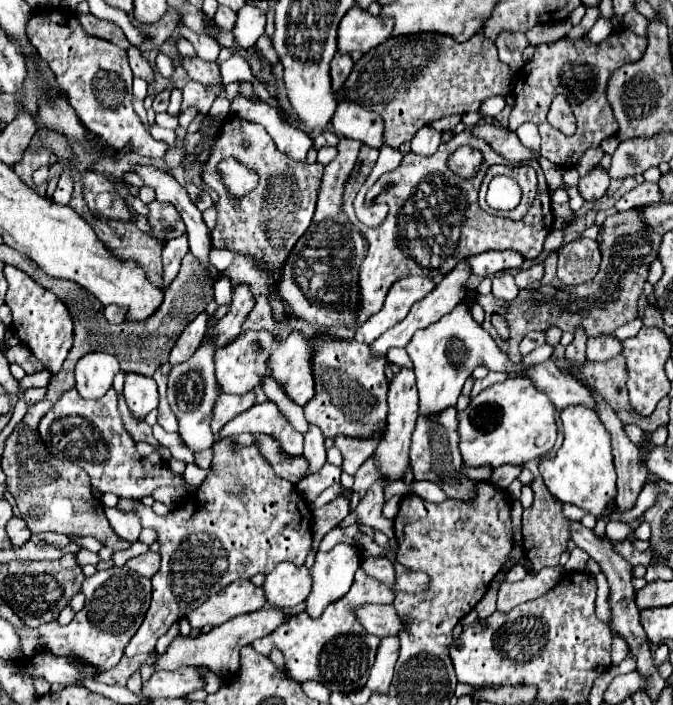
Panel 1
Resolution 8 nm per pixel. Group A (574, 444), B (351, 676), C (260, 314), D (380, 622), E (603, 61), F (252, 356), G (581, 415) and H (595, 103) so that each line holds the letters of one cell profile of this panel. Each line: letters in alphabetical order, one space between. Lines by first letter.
A G
B
C
D
E H
F

